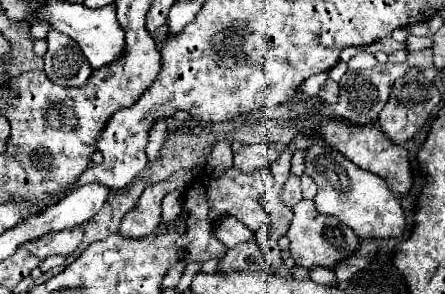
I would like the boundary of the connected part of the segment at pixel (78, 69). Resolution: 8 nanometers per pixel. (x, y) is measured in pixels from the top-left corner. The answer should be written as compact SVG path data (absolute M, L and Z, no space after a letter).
M48 33L48 53L44 55L46 61L46 75L62 87L80 87L88 81L92 67L84 57L82 49L70 37L62 33Z

